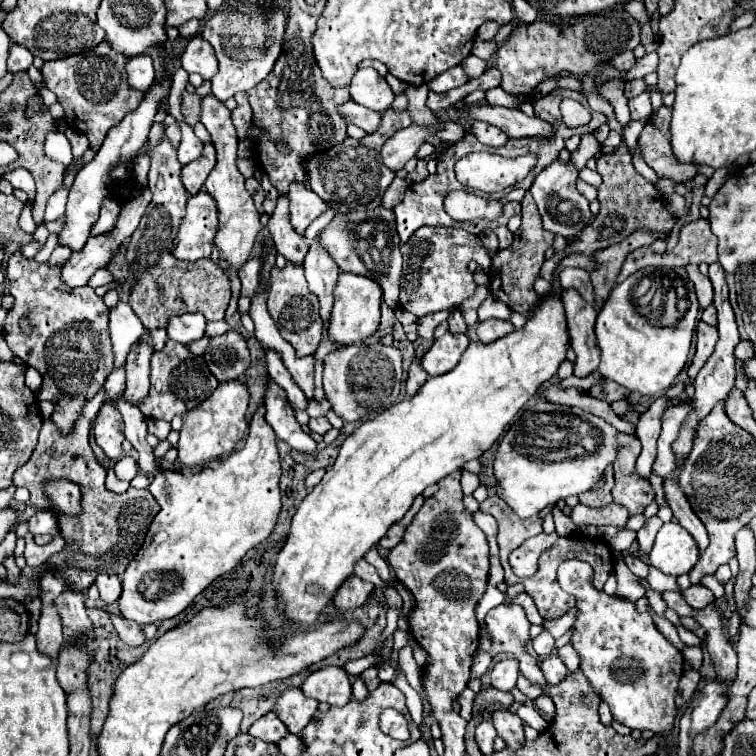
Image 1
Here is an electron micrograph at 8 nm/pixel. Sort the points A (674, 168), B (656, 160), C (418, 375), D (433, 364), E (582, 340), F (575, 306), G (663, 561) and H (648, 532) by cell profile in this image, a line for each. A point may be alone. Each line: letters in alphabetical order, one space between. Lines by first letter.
A B
C
D
E F
G
H

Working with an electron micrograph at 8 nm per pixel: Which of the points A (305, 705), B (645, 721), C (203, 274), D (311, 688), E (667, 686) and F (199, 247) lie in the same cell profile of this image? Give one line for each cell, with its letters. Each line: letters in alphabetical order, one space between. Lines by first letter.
A
B E
C
D
F

